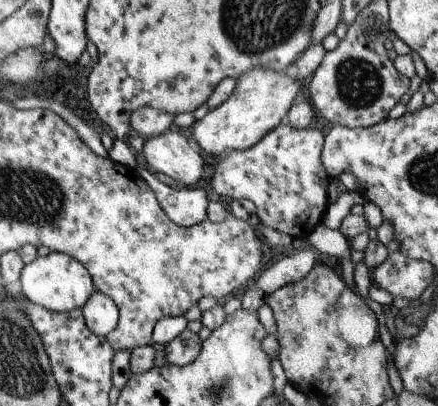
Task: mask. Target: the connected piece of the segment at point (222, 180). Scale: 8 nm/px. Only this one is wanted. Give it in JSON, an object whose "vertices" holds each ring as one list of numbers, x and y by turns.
{"vertices":[[282,122,247,150,233,150,219,158,212,174,213,192,223,198,251,200,261,223,289,234,293,239,307,238,322,222,329,205,327,188,331,175,325,170,322,150,325,137,317,128,295,130]]}

